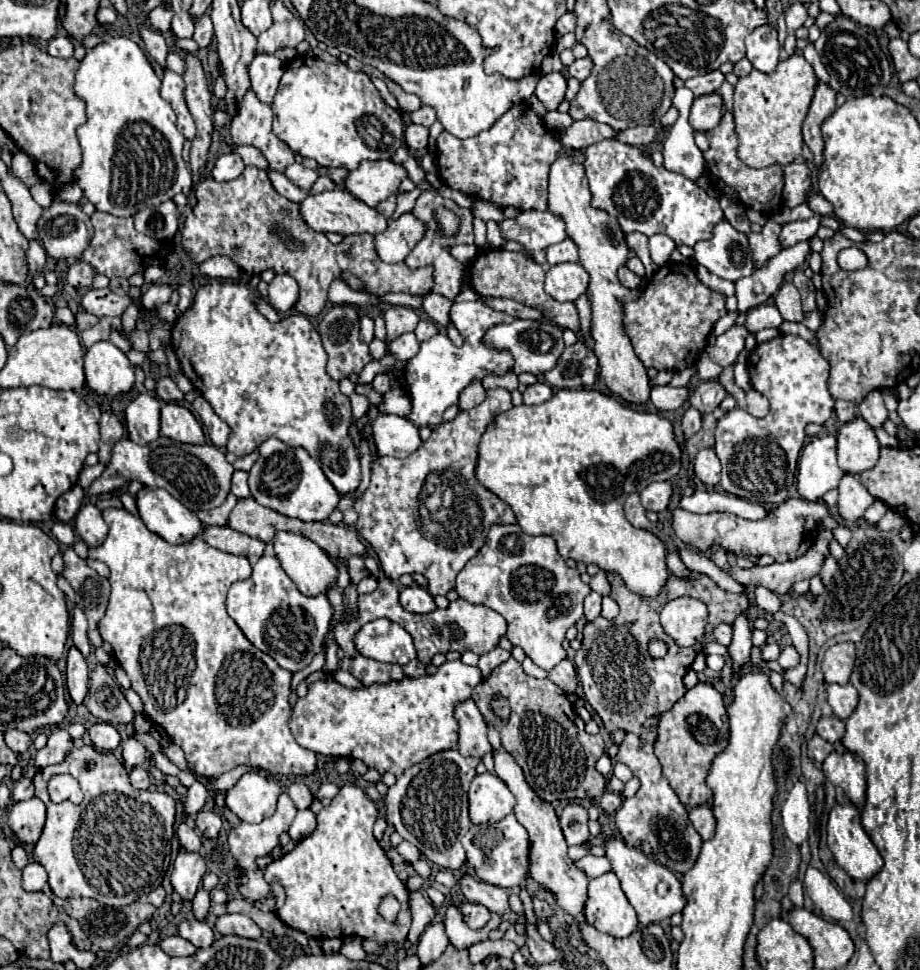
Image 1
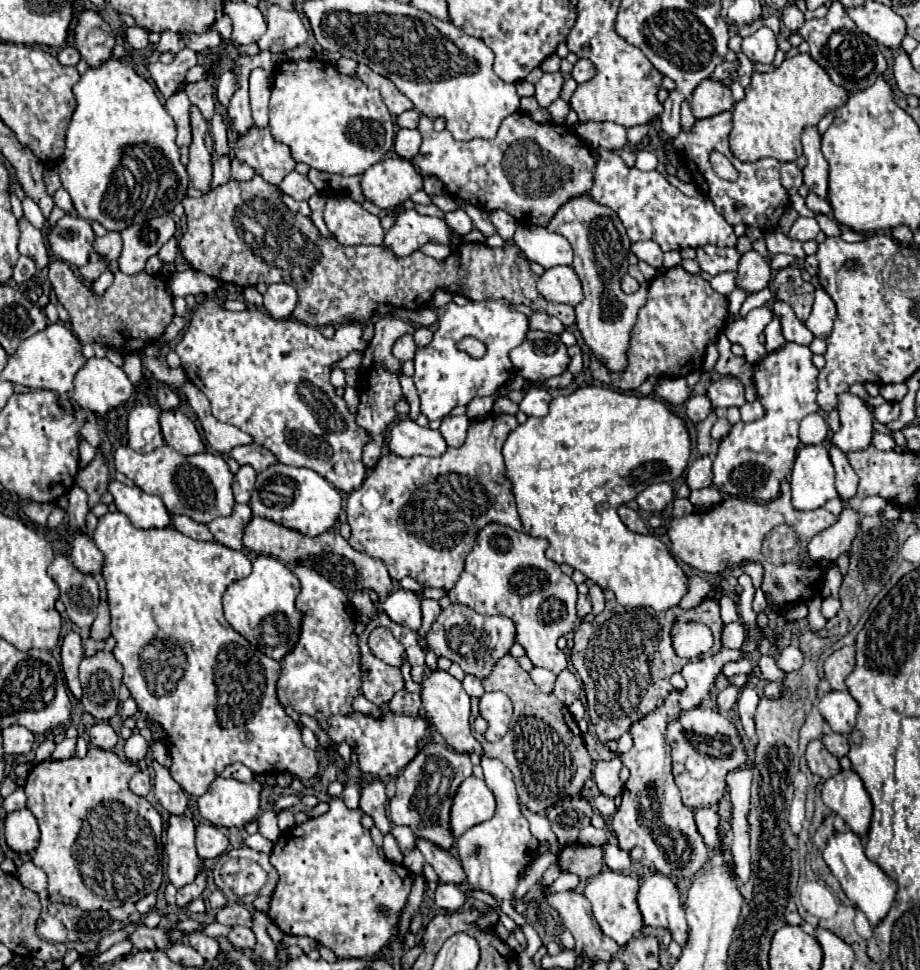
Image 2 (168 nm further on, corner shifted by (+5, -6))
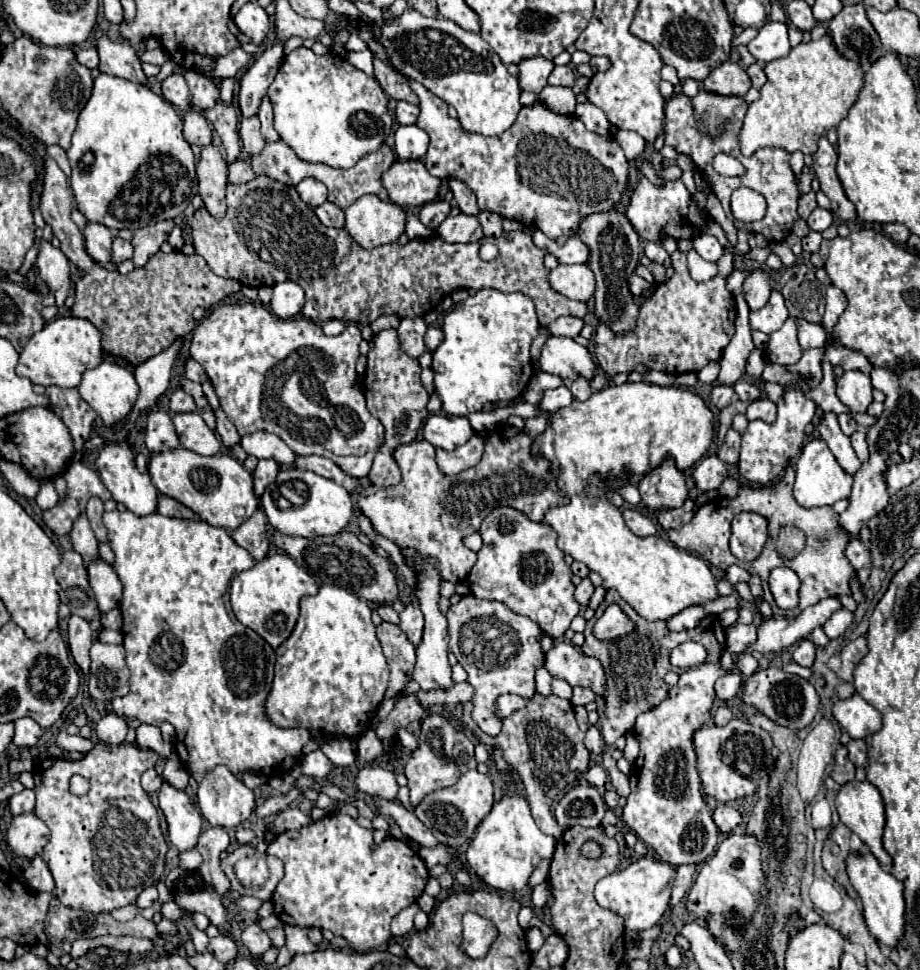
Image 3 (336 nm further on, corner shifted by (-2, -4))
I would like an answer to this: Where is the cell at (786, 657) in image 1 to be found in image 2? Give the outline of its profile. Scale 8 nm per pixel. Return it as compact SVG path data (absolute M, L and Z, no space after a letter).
M786 646L782 652L780 652L780 656L778 656L778 666L784 670L784 672L794 672L794 670L798 670L800 666L802 666L802 652L800 652L800 648L798 646Z

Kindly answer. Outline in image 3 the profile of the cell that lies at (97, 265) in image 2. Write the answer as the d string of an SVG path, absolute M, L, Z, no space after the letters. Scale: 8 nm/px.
M121 238L113 240L113 250L111 250L111 262L113 264L121 264L121 262L129 260L131 254L133 254L133 246L129 240L121 240Z

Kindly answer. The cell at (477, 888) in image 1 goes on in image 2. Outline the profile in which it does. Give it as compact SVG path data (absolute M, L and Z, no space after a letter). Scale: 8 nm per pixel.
M416 840L416 848L422 852L426 862L436 870L440 882L460 884L466 880L464 868L452 852L444 852L442 848L436 848L436 844L428 844L428 840Z

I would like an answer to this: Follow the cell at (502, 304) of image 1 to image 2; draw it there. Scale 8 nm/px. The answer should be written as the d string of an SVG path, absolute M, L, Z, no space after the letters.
M534 312L530 318L530 328L532 330L542 330L542 332L552 332L552 334L562 334L566 328L562 328L562 322L546 312Z

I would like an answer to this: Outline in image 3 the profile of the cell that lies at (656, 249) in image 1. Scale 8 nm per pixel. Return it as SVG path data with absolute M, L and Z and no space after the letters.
M647 242L647 244L645 244L645 256L647 256L651 262L659 262L659 264L663 264L665 268L671 266L669 254L665 252L665 248L663 248L659 242Z

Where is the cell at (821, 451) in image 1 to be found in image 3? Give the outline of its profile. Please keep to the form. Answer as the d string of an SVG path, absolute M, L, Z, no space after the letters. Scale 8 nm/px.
M811 440L802 448L801 456L797 460L797 478L793 496L799 506L803 508L817 508L817 506L831 506L837 500L845 500L851 496L853 478L841 470L835 456L831 454L829 446L823 440Z

